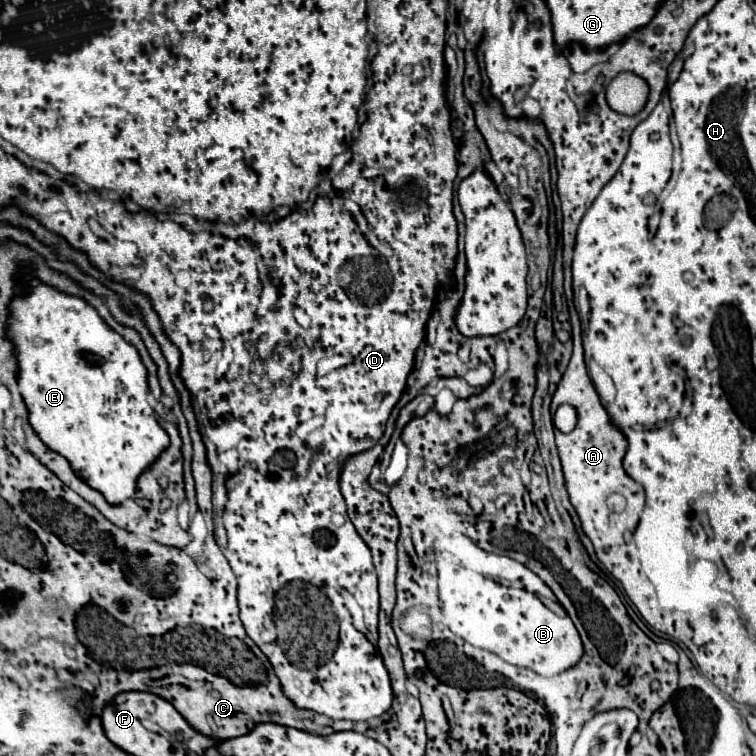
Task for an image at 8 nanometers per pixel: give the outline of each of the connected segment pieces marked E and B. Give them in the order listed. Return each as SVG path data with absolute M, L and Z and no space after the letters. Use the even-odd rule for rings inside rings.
M31 281L31 291L27 295L17 295L11 301L9 329L19 361L17 381L29 409L33 429L45 445L69 457L73 469L83 473L87 483L101 491L109 503L131 497L137 473L141 473L145 465L151 465L169 445L167 433L161 429L153 407L147 403L147 371L137 349L111 331L85 301L59 293L39 281ZM33 337L43 343L35 345Z
M463 535L437 541L435 559L443 623L473 647L487 649L507 663L533 669L543 677L563 673L583 657L583 643L573 621L559 605L547 607L547 601L557 601L557 597L525 565L481 551Z

